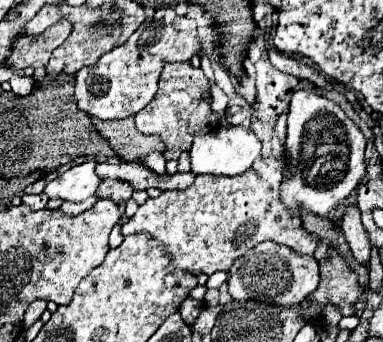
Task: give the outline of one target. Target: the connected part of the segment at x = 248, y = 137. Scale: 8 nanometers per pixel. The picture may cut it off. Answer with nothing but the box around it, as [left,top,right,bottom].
[189,125,261,175]

